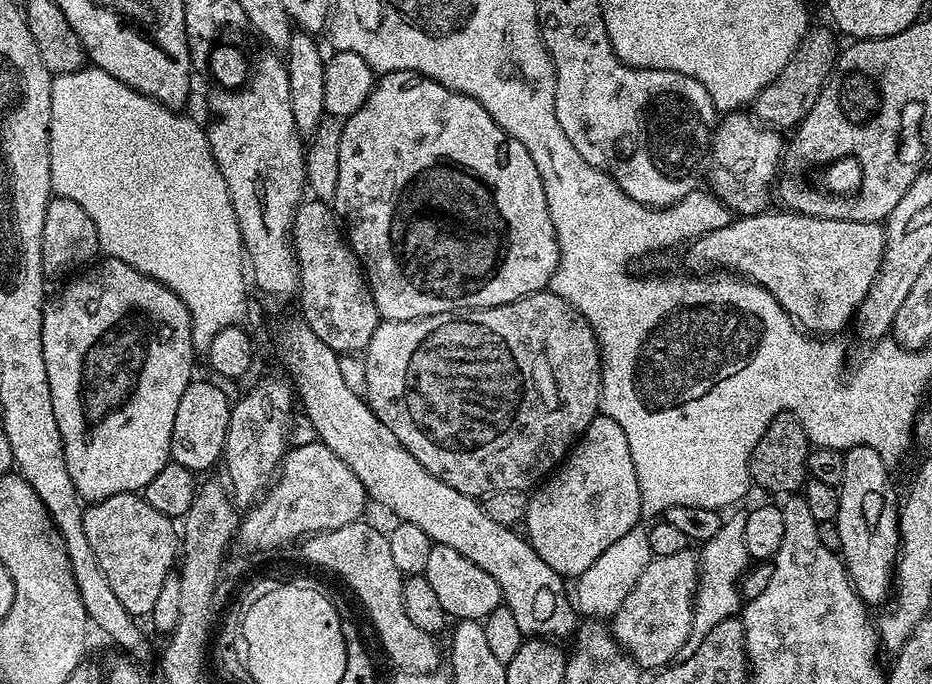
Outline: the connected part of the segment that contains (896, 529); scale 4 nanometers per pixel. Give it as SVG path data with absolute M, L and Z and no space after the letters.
M854 446L844 452L844 477L838 489L840 497L835 518L841 539L839 555L853 588L868 606L889 599L900 550L900 504L888 468L878 450L870 450L870 446Z

